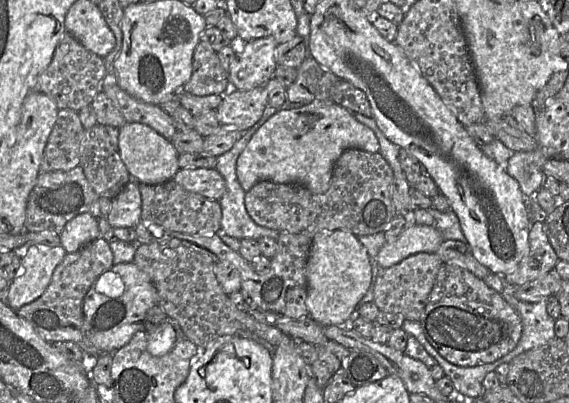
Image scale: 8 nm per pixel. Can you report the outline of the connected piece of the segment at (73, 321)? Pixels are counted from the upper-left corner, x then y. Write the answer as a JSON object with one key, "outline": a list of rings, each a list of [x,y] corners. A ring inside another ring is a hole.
{"outline":[[[102,237],[88,243],[77,252],[67,253],[55,269],[46,291],[38,299],[19,308],[17,314],[30,323],[47,342],[72,341],[91,356],[99,356],[100,351],[85,334],[83,301],[93,283],[113,265],[113,253],[109,242]]]}

